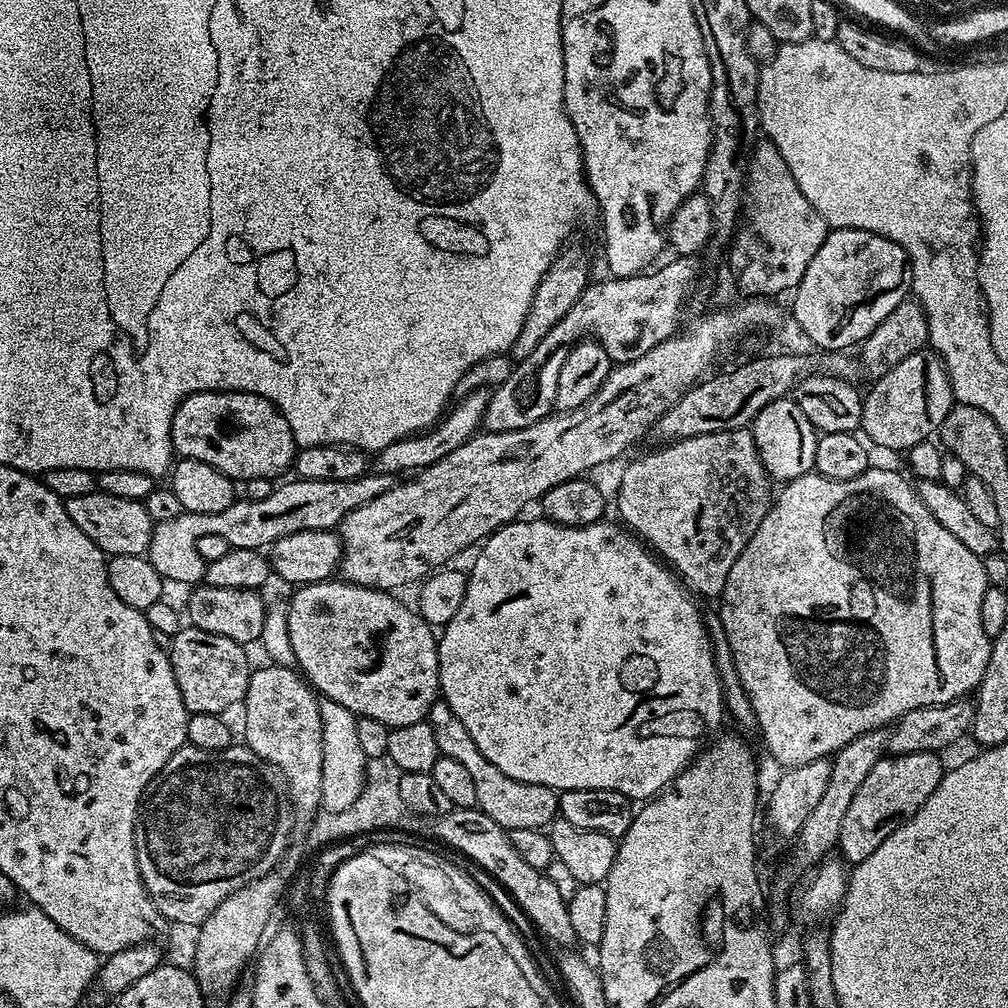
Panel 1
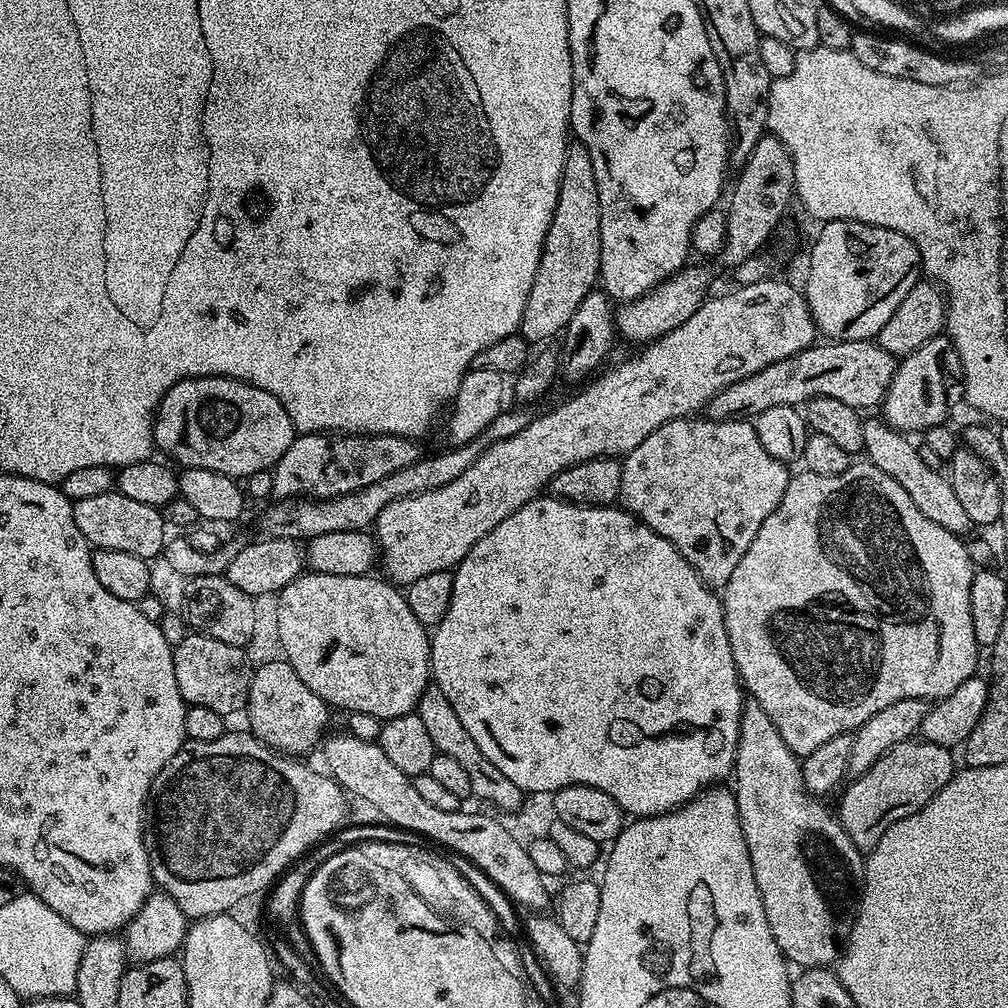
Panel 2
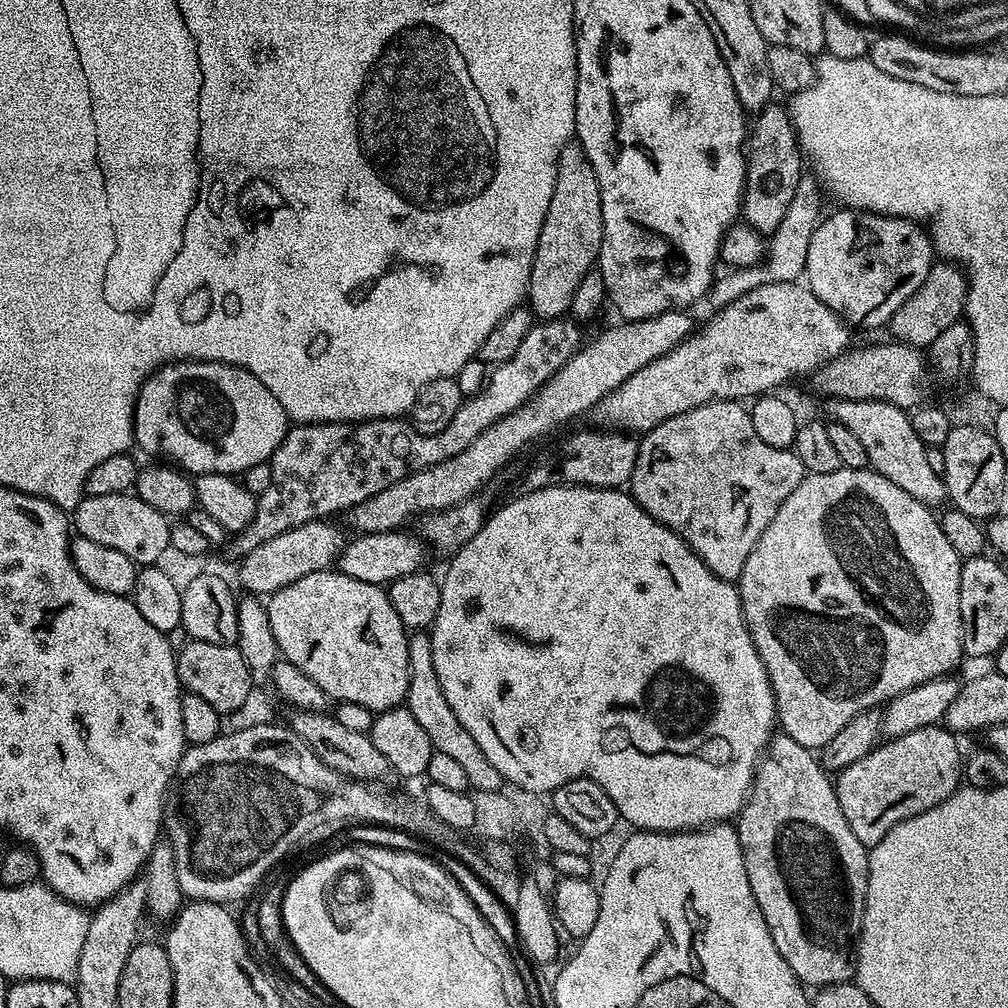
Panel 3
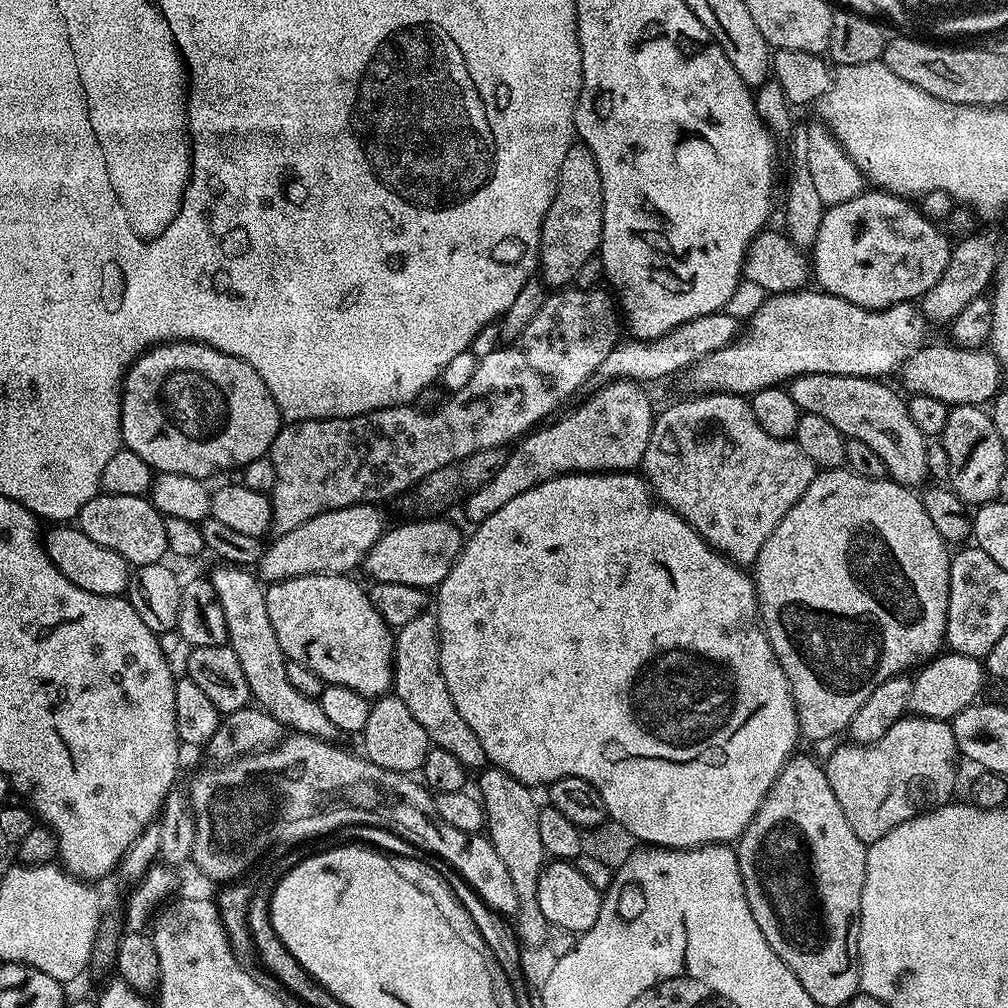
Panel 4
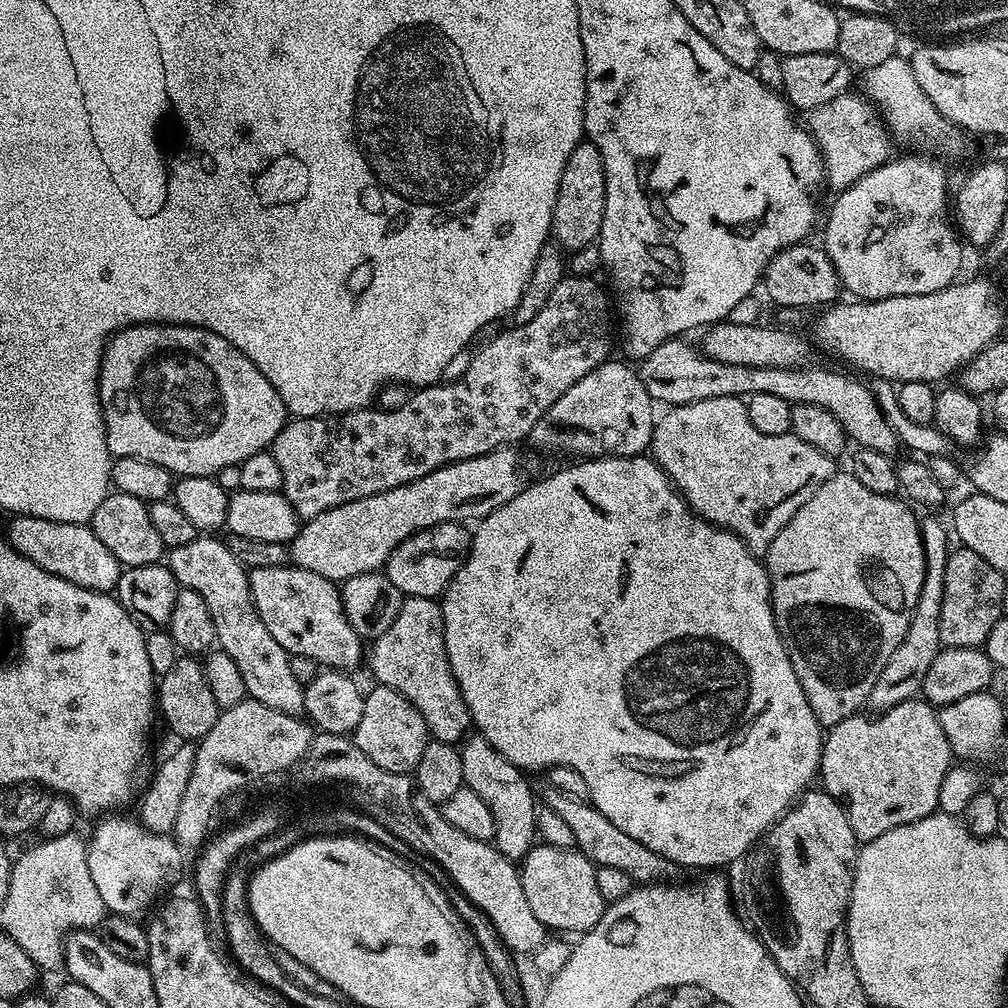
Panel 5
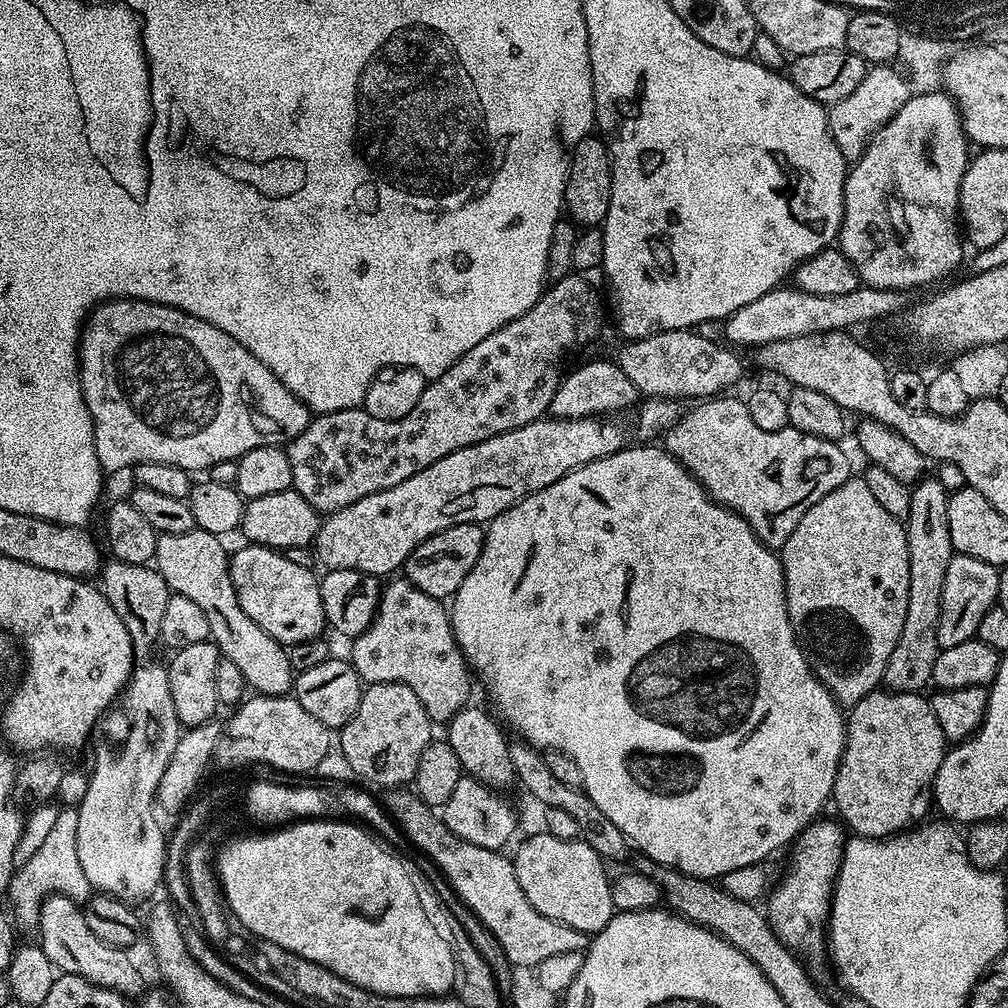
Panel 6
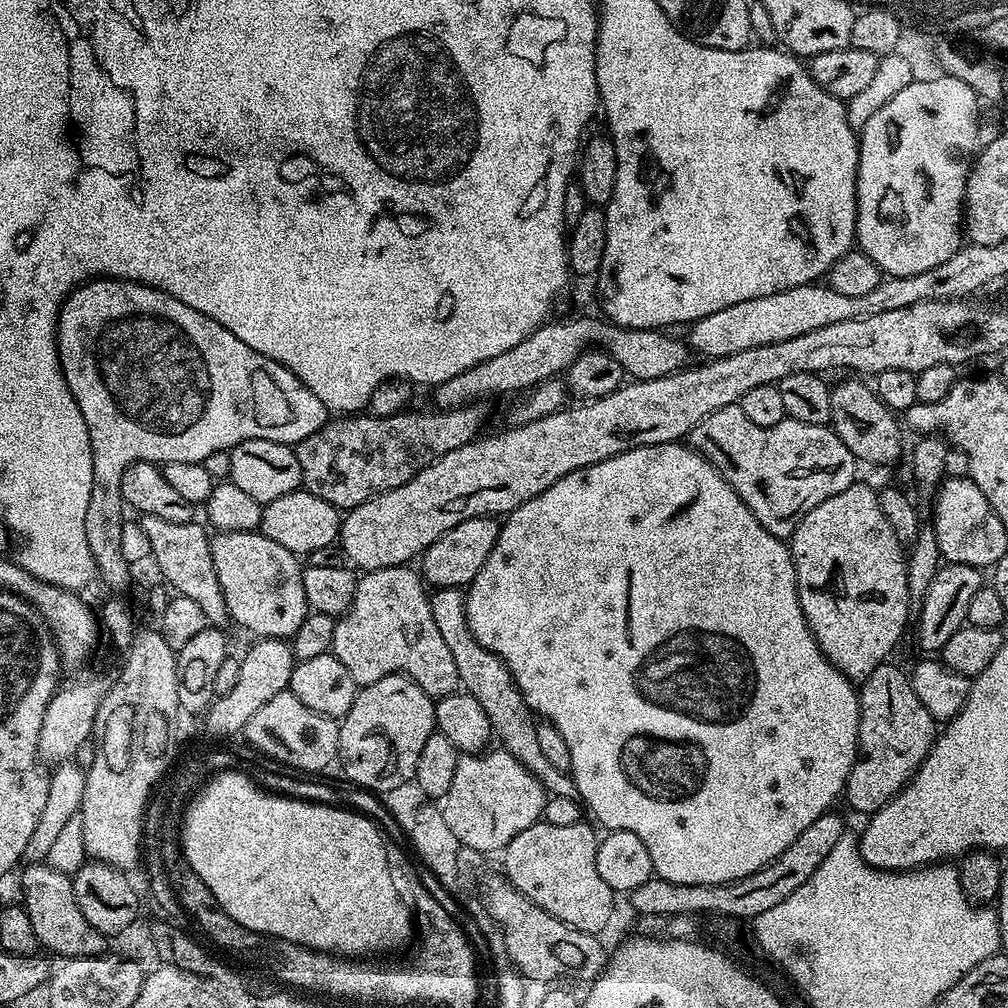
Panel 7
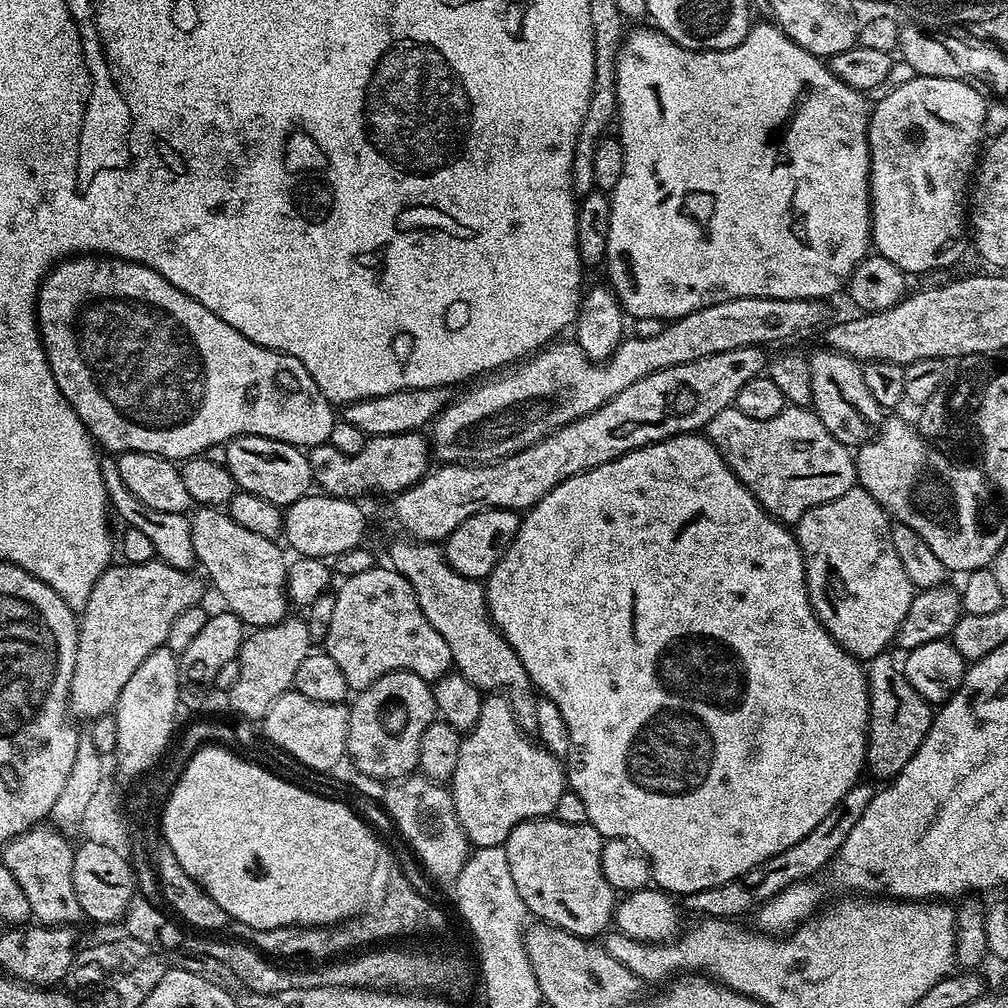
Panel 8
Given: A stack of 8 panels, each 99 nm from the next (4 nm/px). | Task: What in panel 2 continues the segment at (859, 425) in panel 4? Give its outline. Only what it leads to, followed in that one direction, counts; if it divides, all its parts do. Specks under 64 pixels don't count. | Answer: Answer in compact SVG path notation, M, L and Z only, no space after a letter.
M870 418L864 420L864 447L863 451L868 452L867 463L878 466L882 474L890 474L906 494L910 494L914 506L922 510L923 516L930 518L942 530L950 530L950 534L961 538L967 537L968 531L974 528L973 522L966 515L966 509L960 505L958 494L954 494L954 486L949 482L947 475L940 468L931 468L922 462L922 454L917 445L912 445L907 435L892 428L884 419Z

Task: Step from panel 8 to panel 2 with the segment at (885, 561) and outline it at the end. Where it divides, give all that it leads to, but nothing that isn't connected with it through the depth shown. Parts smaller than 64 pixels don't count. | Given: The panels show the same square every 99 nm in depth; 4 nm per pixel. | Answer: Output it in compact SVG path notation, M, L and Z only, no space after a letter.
M853 462L842 474L833 476L800 470L797 476L795 473L789 479L782 502L778 502L774 514L762 522L758 534L754 534L754 542L750 542L750 550L742 554L734 574L730 574L730 582L726 582L722 589L726 634L730 638L730 650L734 654L741 685L747 695L756 699L758 706L770 714L770 722L774 722L774 726L778 726L778 734L782 734L782 742L790 746L797 758L810 755L822 746L822 742L830 742L830 738L838 738L838 734L855 733L866 718L878 714L878 710L894 702L902 702L902 698L935 702L954 694L962 682L977 675L976 659L982 655L982 649L974 638L974 621L970 619L973 571L974 565L965 541L923 516L922 510L914 506L910 494L906 494L906 490L902 490L890 474L882 474L878 466Z

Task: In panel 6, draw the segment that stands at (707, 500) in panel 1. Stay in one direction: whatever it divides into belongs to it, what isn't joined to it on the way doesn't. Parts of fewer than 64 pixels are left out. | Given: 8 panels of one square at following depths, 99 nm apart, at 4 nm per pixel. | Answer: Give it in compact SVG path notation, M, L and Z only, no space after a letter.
M721 394L697 404L700 405L689 412L687 409L664 433L662 447L688 469L716 503L737 512L767 548L783 548L786 538L794 534L794 526L802 522L802 514L853 475L852 464L837 441L814 438L814 434L802 434L797 428L762 430L750 419L747 403L743 399L735 400L732 394Z

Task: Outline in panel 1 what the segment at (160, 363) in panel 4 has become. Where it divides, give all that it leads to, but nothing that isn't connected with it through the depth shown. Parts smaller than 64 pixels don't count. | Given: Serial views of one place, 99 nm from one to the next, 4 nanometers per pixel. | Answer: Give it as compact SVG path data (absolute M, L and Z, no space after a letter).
M199 392L178 406L172 419L172 446L177 457L206 462L230 479L280 478L293 467L297 446L290 422L273 404L258 394L245 392Z

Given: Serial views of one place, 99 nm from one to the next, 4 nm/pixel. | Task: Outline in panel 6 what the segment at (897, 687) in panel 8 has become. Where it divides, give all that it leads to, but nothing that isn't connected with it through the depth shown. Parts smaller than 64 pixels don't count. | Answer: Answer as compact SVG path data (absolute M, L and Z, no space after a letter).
M877 690L866 694L857 704L851 705L846 716L844 753L840 758L838 774L834 778L831 799L836 800L839 819L857 836L866 840L891 838L907 829L911 820L925 819L924 811L934 804L932 786L944 761L946 741L942 726L934 714L927 695L919 692Z

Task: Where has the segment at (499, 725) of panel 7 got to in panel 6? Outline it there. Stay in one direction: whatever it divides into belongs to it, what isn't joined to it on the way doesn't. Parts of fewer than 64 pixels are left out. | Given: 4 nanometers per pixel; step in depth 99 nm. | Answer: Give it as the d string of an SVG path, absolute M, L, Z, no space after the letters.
M512 742L509 743L508 749L510 750L510 762L514 762L514 774L518 784L521 784L540 803L540 806L566 810L566 814L570 814L574 818L574 822L578 822L580 836L598 855L611 858L611 856L623 854L624 848L626 849L624 835L620 833L618 826L614 826L614 822L610 822L610 818L606 818L606 814L602 814L602 810L598 810L598 806L594 806L592 799L584 791L580 788L562 786L562 782L558 782L558 778L554 778L554 774L550 774L550 770L546 770L543 755L531 744Z

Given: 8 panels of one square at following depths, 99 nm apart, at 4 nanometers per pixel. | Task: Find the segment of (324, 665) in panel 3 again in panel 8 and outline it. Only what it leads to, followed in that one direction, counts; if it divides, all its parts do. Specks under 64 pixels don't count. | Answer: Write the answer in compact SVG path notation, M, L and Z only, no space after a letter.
M197 507L190 519L196 564L204 567L207 583L211 587L213 584L224 599L223 607L249 629L274 626L285 619L290 609L286 590L289 561L280 553L281 545L270 538L262 538L262 534L254 530L246 530L246 526L238 526L227 511L219 508Z

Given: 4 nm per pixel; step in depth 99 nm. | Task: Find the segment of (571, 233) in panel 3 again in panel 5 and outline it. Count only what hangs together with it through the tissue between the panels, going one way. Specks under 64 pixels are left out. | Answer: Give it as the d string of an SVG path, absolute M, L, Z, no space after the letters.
M581 142L574 146L570 158L566 158L566 170L562 170L562 182L558 186L558 198L554 202L554 214L552 215L551 235L555 243L569 253L576 252L593 243L599 237L602 230L602 214L606 210L606 178L602 166L602 154L598 154L598 146L590 142Z

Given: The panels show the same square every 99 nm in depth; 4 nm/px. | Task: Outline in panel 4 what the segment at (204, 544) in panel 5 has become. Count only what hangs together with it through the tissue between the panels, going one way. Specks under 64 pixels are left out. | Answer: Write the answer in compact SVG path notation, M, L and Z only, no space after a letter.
M220 566L210 573L214 594L222 602L222 614L226 614L228 647L238 654L238 663L246 673L246 682L250 686L252 700L263 708L270 718L280 723L281 729L291 730L301 736L313 736L329 742L337 739L334 722L326 718L319 699L294 690L290 677L286 674L288 660L282 646L278 646L278 634L270 626L270 614L266 610L264 597L265 585L255 575L252 576L244 566Z

